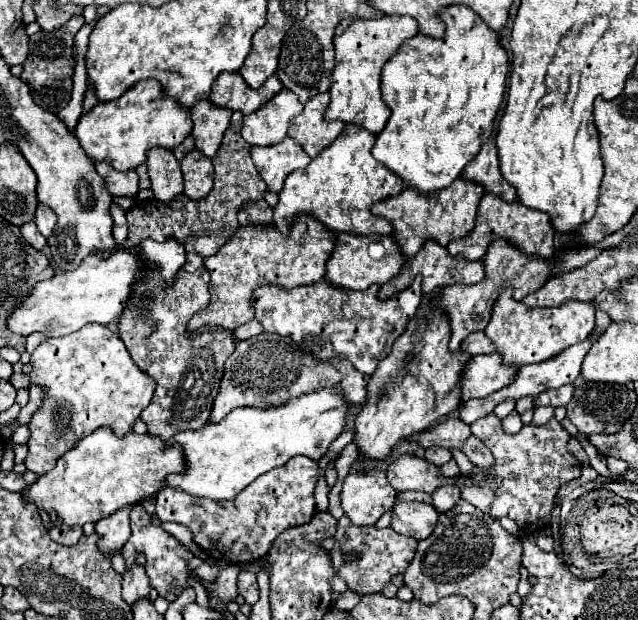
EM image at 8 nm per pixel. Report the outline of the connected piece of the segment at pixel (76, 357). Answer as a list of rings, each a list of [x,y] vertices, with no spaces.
[[[88,324],[74,334],[44,340],[32,352],[30,362],[30,380],[46,388],[46,400],[28,424],[32,436],[24,464],[34,474],[52,470],[60,456],[96,428],[114,428],[116,436],[126,436],[134,420],[150,404],[156,388],[154,380],[134,366],[124,342],[102,324]]]

